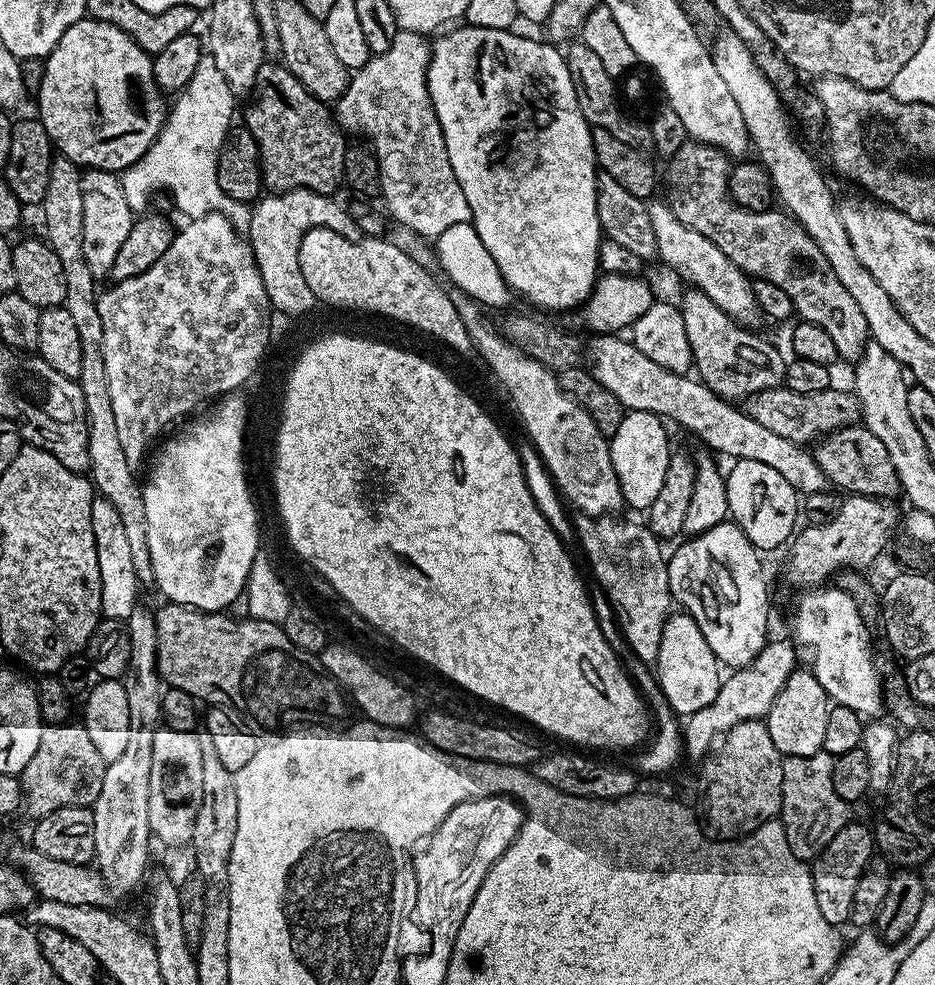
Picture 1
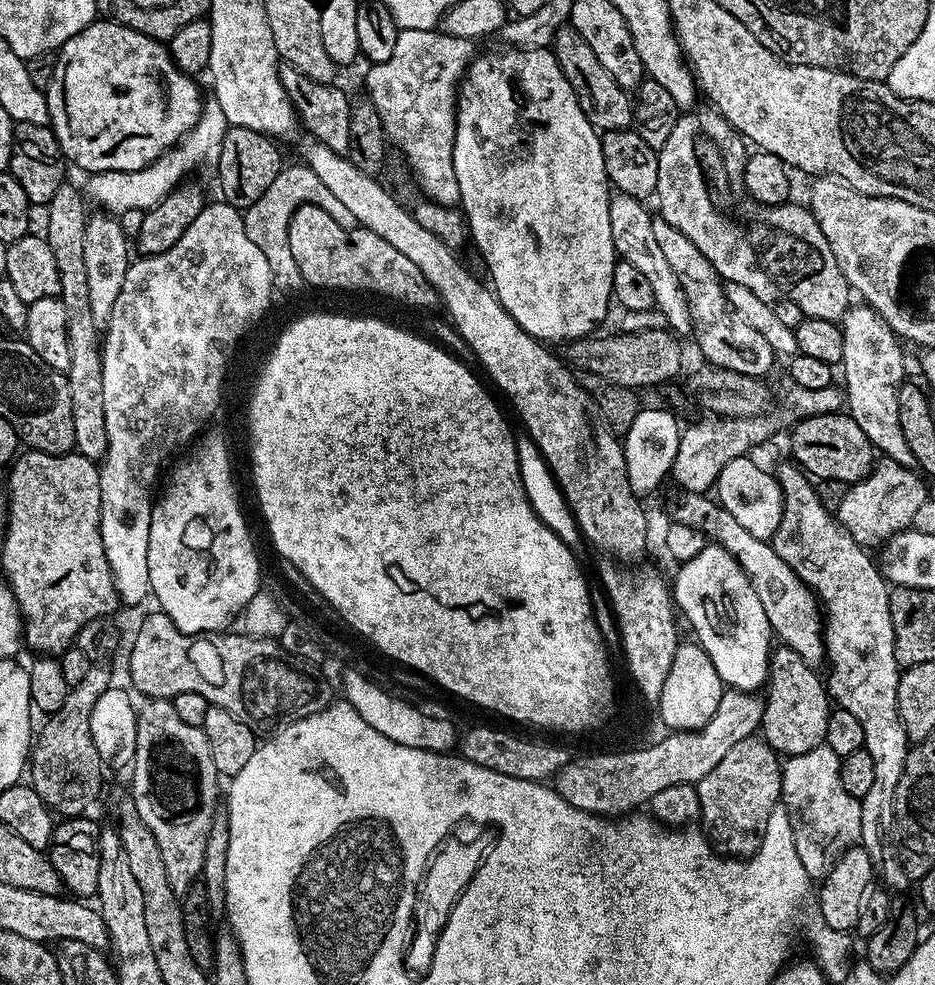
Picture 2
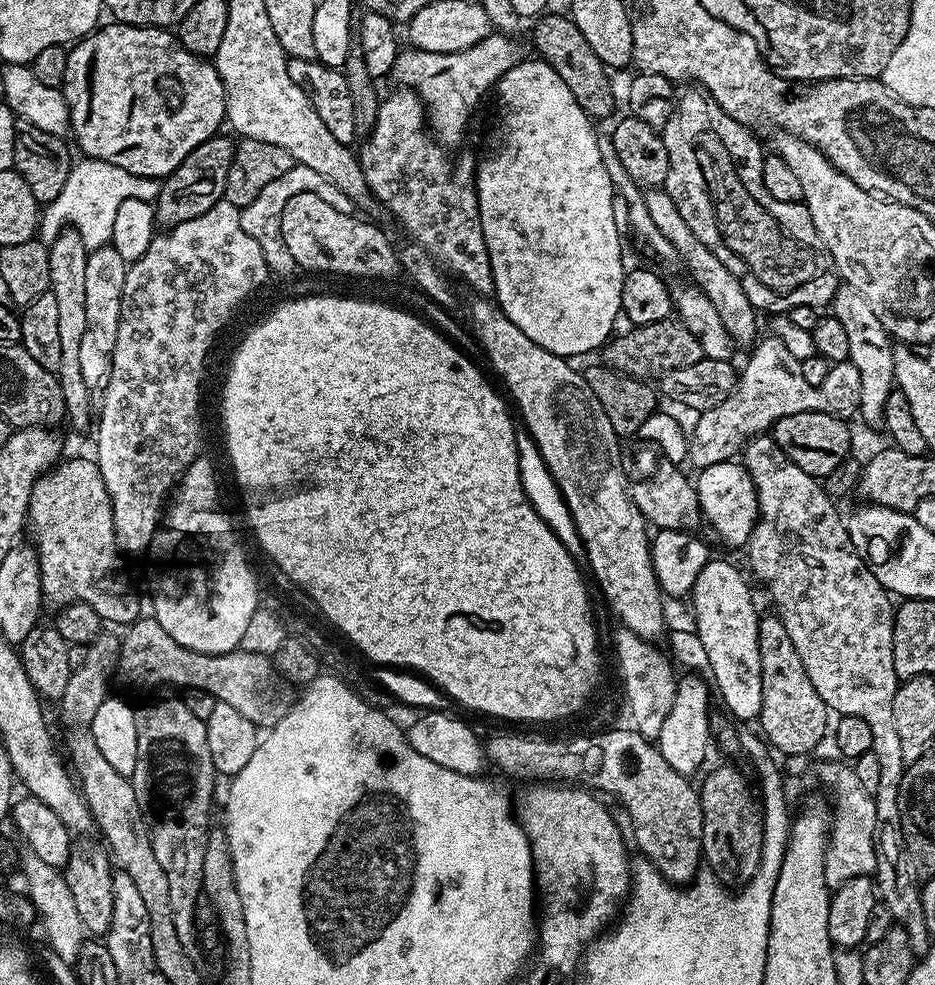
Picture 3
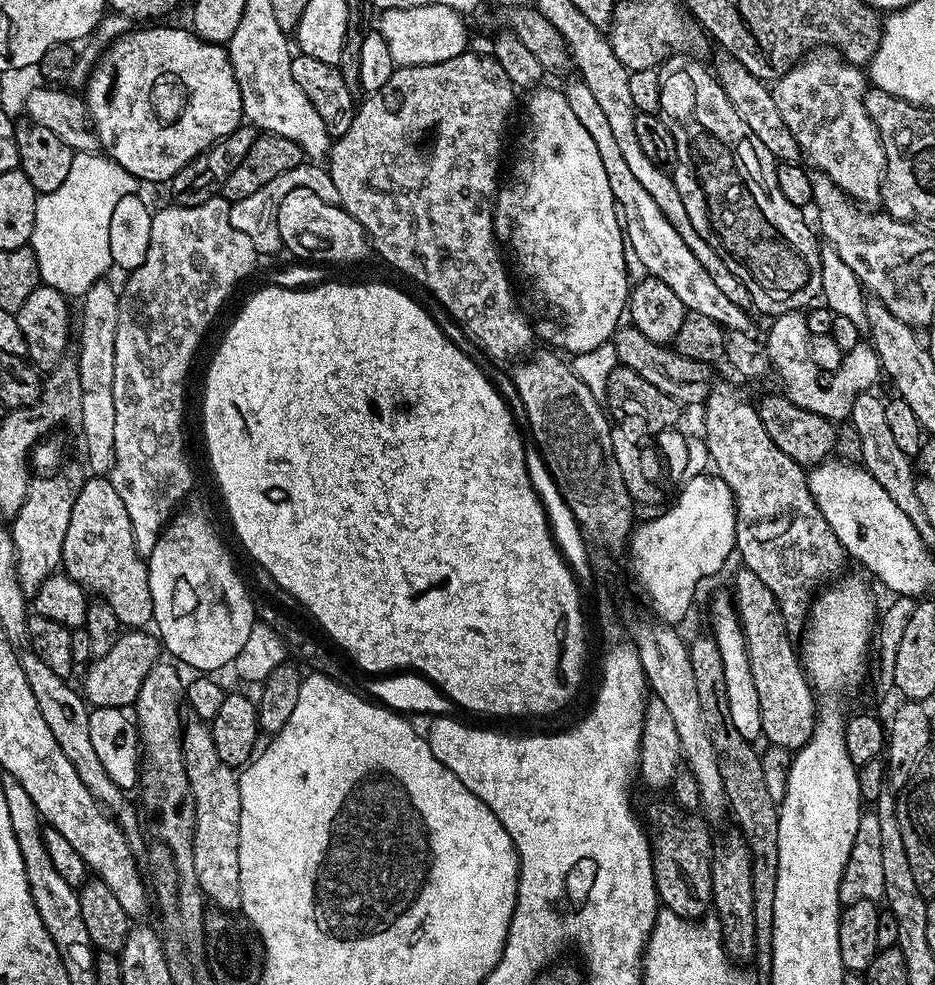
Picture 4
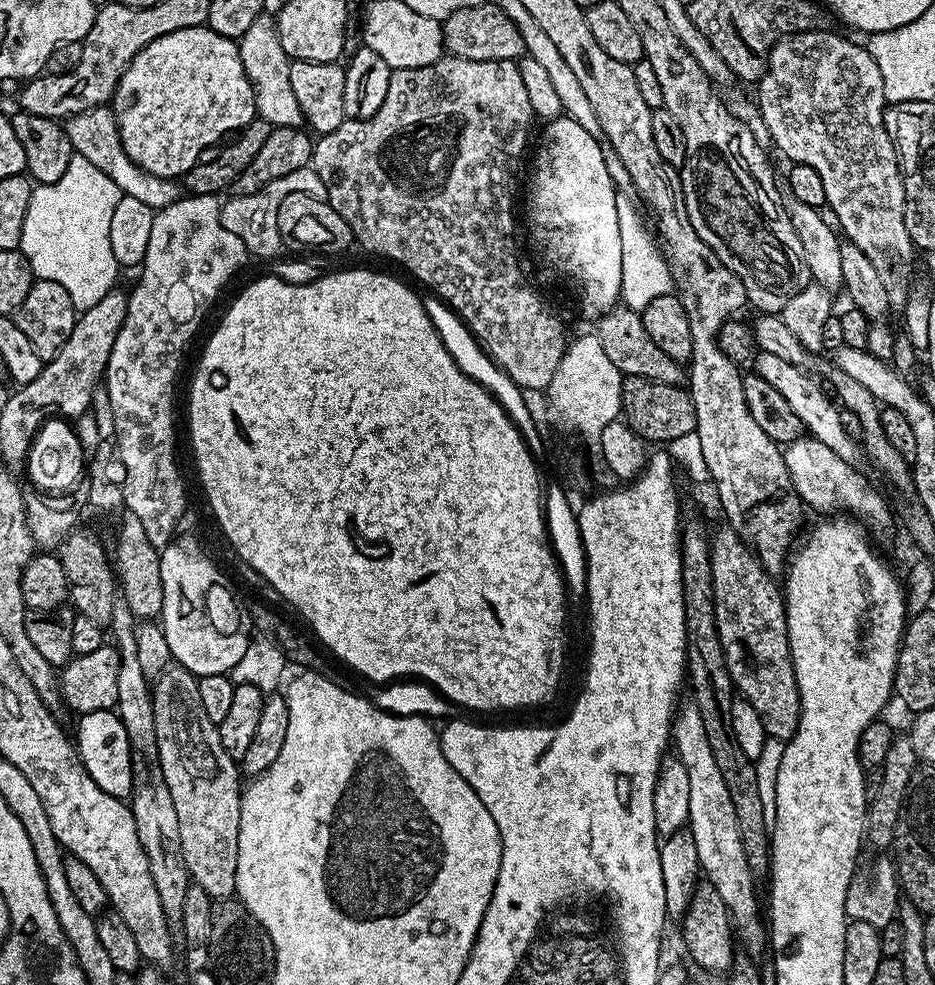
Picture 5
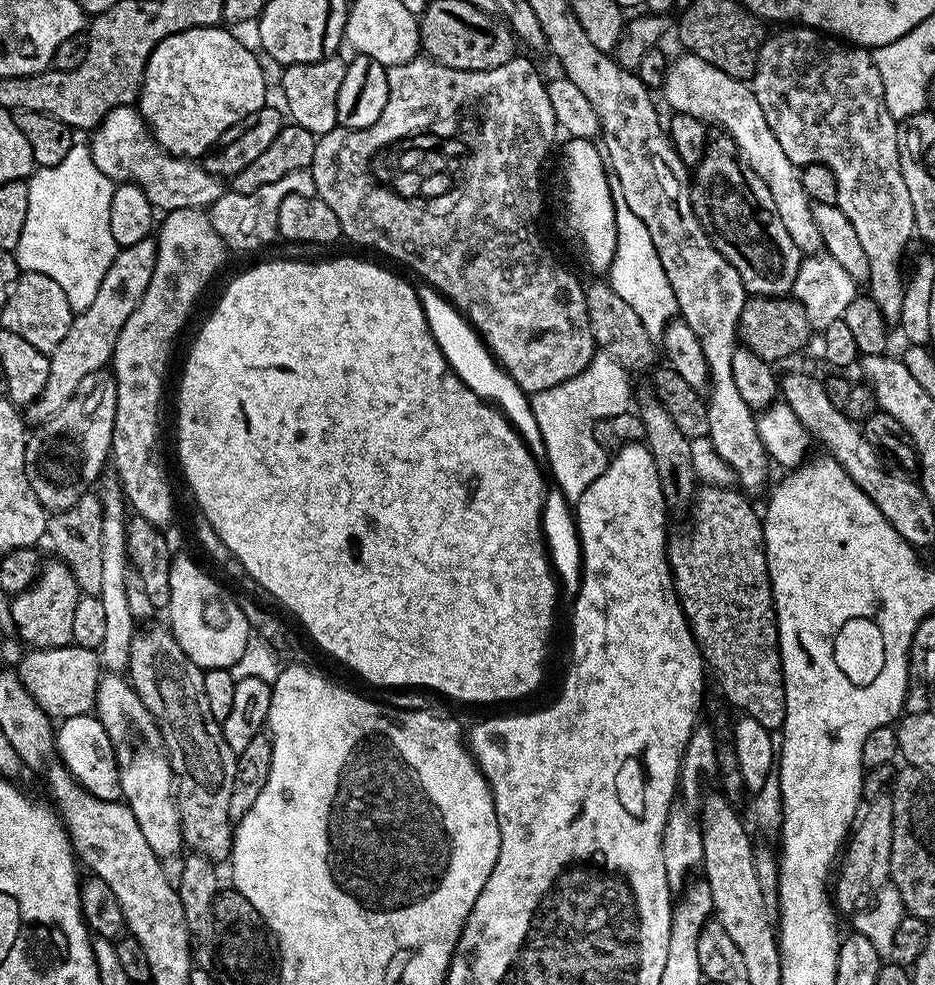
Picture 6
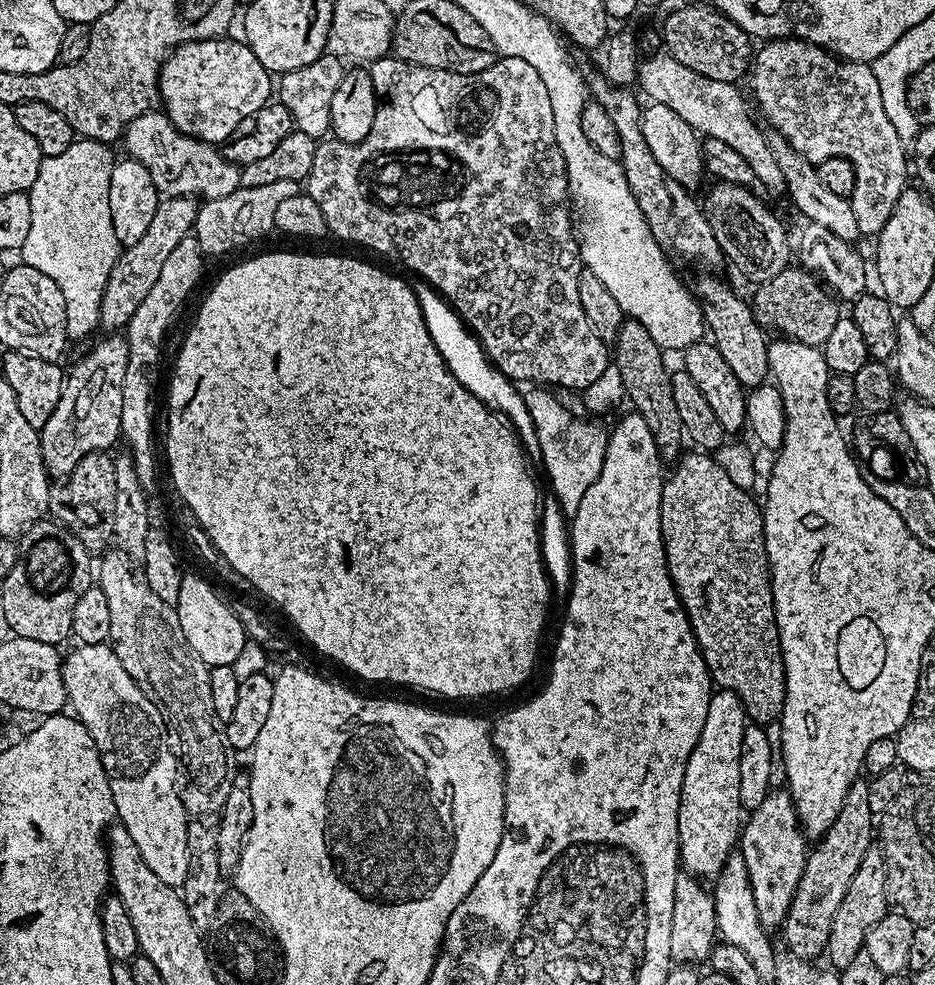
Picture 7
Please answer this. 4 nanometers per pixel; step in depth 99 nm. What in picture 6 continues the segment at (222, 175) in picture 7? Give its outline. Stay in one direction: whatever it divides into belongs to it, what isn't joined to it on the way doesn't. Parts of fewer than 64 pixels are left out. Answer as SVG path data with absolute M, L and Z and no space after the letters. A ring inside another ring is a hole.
M123 104L106 118L97 128L91 129L90 147L94 166L106 174L113 182L131 182L139 186L151 202L153 209L167 214L183 208L211 209L214 201L223 196L226 188L221 177L210 174L203 163L192 158L171 156L164 147L152 137L148 124L135 107Z

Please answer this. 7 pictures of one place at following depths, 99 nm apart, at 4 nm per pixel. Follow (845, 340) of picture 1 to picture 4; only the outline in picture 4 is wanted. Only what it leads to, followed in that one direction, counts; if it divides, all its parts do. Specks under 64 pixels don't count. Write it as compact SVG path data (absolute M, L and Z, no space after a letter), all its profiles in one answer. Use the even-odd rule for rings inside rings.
M684 54L669 56L662 65L664 73L660 81L661 102L659 115L664 123L667 124L670 134L676 143L676 167L671 173L671 178L678 186L678 194L682 194L682 203L686 205L686 214L690 214L690 226L694 226L694 230L698 230L698 234L702 234L704 241L716 251L718 258L722 258L722 262L730 270L730 274L734 274L734 278L738 278L738 282L748 294L749 301L754 305L754 308L756 304L758 311L769 312L769 317L775 318L781 316L783 312L807 309L813 303L811 300L817 299L822 290L821 241L818 239L814 228L814 233L812 233L811 226L804 221L805 213L801 209L795 208L790 202L786 202L782 190L778 190L769 177L768 180L764 177L763 168L768 171L768 174L775 173L778 167L776 156L770 150L766 150L766 146L762 143L762 138L758 138L758 134L754 134L754 130L750 130L750 126L746 126L746 122L742 122L742 118L738 118L738 110L734 110L730 98L726 98L726 90L722 90L722 86L715 75L709 69L707 72L696 60L699 59L689 58Z

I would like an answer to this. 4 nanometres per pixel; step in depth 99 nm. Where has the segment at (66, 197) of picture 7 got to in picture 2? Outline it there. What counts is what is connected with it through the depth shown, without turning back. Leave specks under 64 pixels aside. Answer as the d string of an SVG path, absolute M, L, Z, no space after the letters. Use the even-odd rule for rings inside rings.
M214 102L203 105L200 117L183 140L174 148L161 154L148 168L137 172L97 172L89 175L86 196L89 201L101 204L103 211L108 214L119 214L126 210L153 208L166 194L170 194L191 172L199 170L203 164L215 165L220 158L222 138L227 134L230 125L226 114L222 114L222 106Z

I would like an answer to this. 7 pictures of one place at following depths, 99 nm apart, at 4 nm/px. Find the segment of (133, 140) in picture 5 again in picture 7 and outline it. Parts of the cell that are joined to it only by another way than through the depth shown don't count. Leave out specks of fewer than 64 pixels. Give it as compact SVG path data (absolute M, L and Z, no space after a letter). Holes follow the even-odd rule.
M232 39L191 40L190 43L174 49L160 67L160 104L164 115L170 118L172 125L182 134L217 146L223 145L246 118L254 115L274 96L273 77L264 69L262 62L254 58L247 43Z

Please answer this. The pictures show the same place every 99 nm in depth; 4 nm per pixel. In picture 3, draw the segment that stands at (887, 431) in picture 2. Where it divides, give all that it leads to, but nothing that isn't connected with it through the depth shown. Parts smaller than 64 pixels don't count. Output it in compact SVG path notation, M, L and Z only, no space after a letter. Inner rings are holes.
M841 283L836 289L830 305L831 315L842 322L846 329L846 338L850 342L848 360L858 368L861 379L861 398L858 416L868 424L879 425L884 418L886 398L894 390L894 340L882 326L874 314L873 307L866 302L866 298L846 283Z

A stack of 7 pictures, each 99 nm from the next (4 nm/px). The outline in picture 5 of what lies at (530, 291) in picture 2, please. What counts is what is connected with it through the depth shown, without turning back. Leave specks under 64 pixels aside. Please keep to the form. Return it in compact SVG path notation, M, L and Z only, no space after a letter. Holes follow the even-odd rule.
M561 114L543 125L536 161L532 164L532 181L528 184L528 224L532 227L532 244L536 252L561 276L576 287L580 308L588 316L599 318L621 299L622 286L622 211L616 205L618 193L612 184L606 158L602 158L600 140L591 136L578 122Z

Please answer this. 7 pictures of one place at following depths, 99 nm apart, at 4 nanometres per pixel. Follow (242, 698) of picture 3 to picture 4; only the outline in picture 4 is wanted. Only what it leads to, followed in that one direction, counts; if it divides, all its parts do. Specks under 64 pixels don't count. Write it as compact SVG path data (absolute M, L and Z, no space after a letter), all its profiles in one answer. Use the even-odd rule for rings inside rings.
M148 630L125 631L118 638L118 642L114 642L114 646L110 649L109 653L104 656L95 657L94 662L87 665L86 671L88 673L84 676L82 695L92 708L119 708L124 710L129 706L135 705L146 674L150 674L150 670L158 663L162 656L162 645L159 639L151 631L149 632Z

